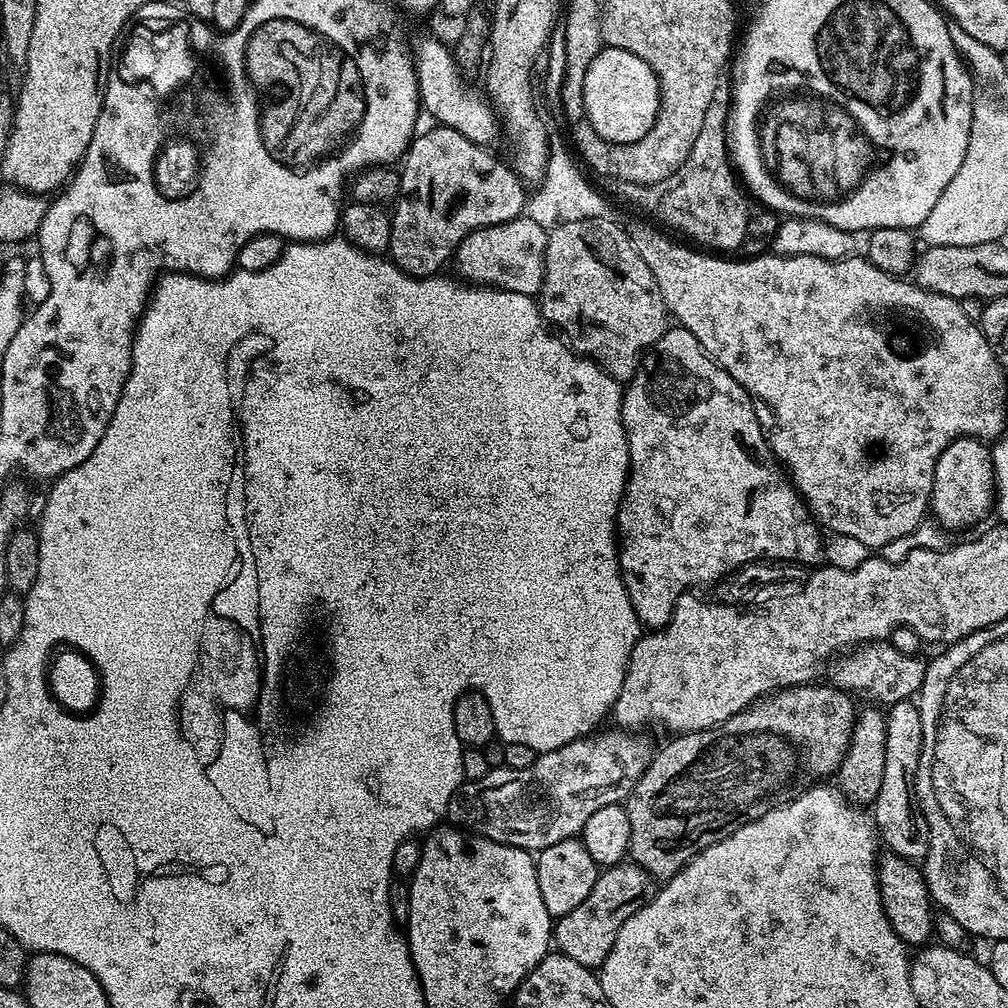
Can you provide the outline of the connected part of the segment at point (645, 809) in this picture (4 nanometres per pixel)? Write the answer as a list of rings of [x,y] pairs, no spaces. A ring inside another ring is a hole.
[[[820,683],[774,692],[743,708],[717,728],[686,732],[669,739],[672,741],[653,755],[626,801],[630,818],[628,856],[631,863],[649,872],[657,881],[666,882],[714,842],[734,834],[734,830],[754,822],[771,808],[787,804],[797,794],[823,781],[820,780],[823,776],[831,772],[833,775],[848,753],[858,704],[845,689]]]

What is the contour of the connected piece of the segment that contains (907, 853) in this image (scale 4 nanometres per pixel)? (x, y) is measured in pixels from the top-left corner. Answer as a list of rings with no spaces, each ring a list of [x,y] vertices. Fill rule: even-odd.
[[[912,702],[891,705],[886,712],[886,774],[882,774],[882,790],[878,790],[878,798],[874,805],[874,811],[876,811],[874,824],[878,829],[879,839],[887,851],[913,862],[925,860],[932,837],[928,821],[924,819],[921,801],[916,801],[916,775],[920,772],[920,755],[923,752],[925,755],[926,745],[922,738],[922,718],[919,707]]]

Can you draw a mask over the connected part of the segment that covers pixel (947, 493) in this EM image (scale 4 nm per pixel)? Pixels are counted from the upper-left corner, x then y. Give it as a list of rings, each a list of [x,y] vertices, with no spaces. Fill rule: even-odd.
[[[965,438],[950,442],[936,463],[930,512],[935,523],[945,530],[968,528],[984,520],[994,508],[996,499],[996,471],[992,468],[992,453],[983,440]]]

